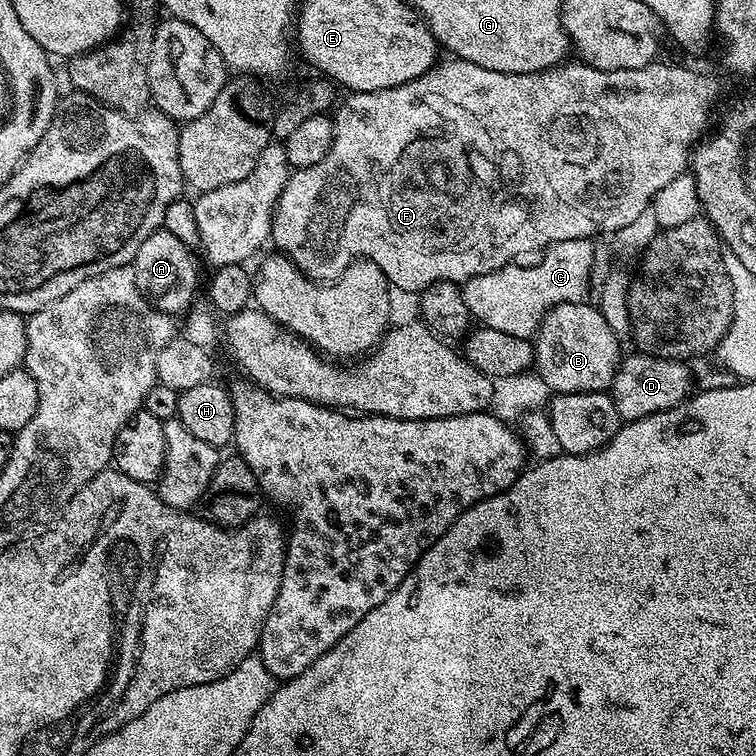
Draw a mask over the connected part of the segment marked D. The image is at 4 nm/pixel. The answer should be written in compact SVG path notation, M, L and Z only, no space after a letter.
M643 354L625 355L612 379L610 395L621 421L641 420L650 414L670 410L687 400L692 388L692 372L687 363L663 360Z

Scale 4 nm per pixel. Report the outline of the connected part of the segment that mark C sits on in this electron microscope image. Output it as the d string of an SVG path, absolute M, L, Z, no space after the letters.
M591 239L563 240L561 244L553 244L539 257L541 260L529 268L513 262L496 272L463 281L464 301L472 312L473 321L523 340L535 337L544 315L552 307L560 303L579 304L587 297L584 295L592 276L592 244Z

